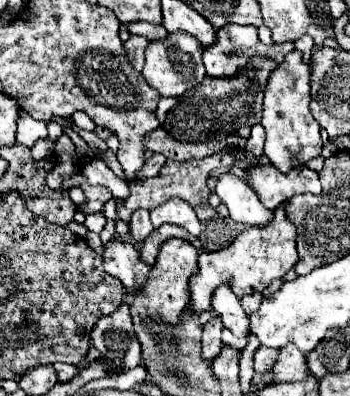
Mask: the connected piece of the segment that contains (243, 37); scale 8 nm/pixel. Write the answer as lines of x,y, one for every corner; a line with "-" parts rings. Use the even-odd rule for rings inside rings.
227,23
221,31
227,37
219,37
219,43
207,47
203,53
203,63
211,77
237,75
253,55
275,55
275,61
279,63
285,53
293,49
293,43
263,45
257,37
257,27
253,25

